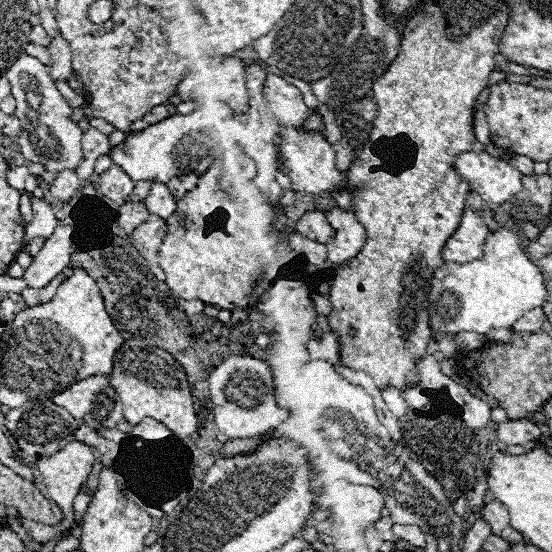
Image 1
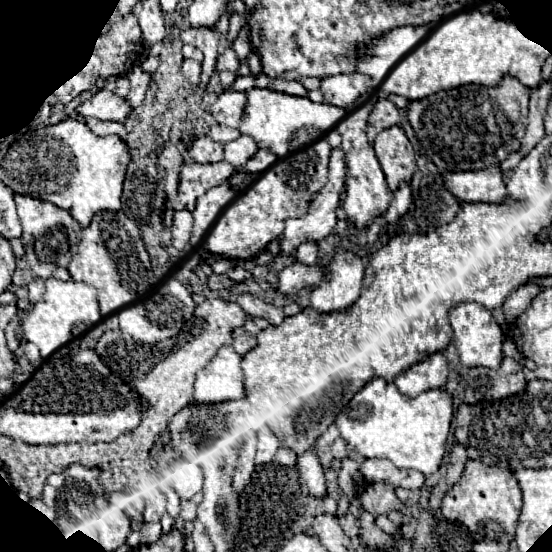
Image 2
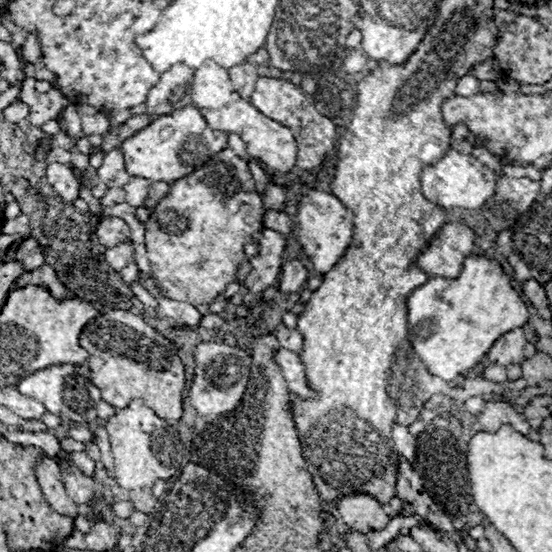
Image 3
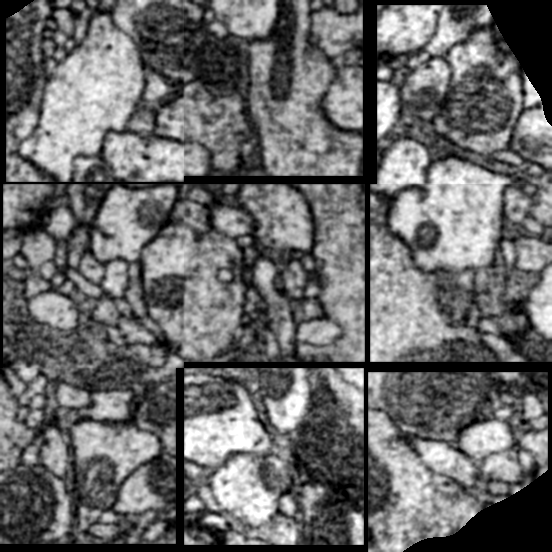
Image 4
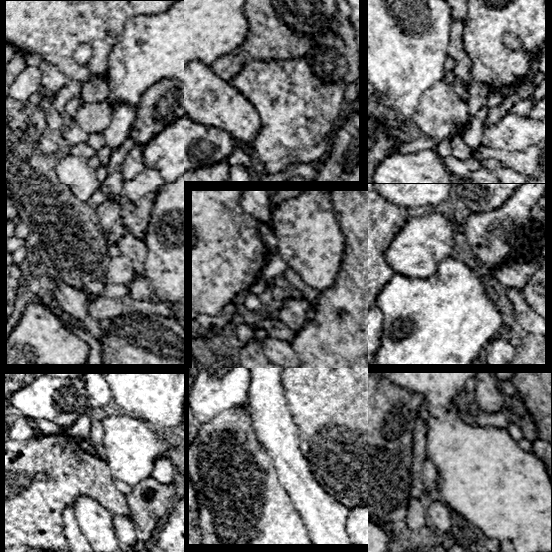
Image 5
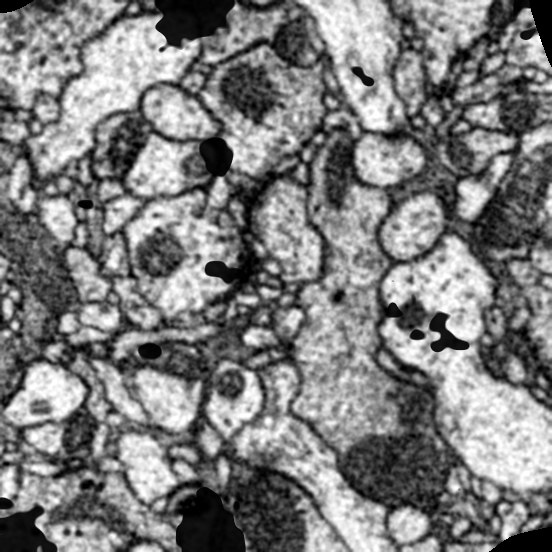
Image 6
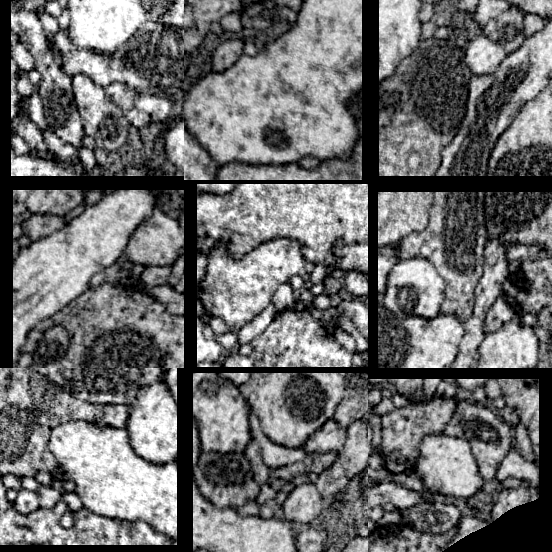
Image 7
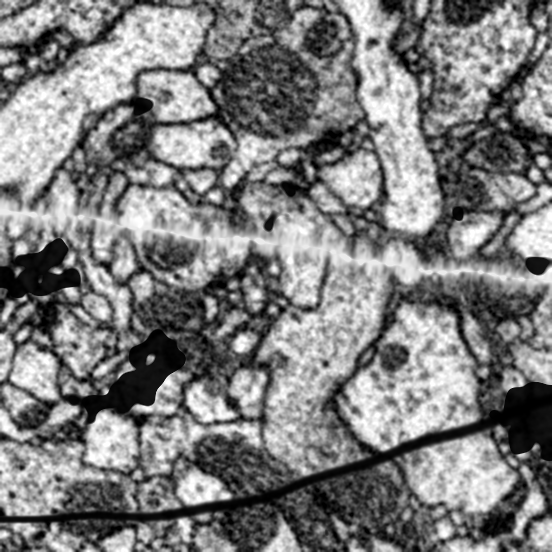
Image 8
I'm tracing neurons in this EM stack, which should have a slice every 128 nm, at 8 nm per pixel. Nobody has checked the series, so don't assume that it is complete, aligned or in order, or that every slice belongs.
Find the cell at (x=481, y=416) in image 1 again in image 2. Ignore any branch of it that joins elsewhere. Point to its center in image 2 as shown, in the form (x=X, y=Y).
(x=310, y=468)

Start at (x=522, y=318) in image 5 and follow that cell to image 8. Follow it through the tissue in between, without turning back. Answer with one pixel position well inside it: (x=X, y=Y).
(x=510, y=330)

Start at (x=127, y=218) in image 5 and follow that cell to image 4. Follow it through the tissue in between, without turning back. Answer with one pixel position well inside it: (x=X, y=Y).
(x=135, y=298)

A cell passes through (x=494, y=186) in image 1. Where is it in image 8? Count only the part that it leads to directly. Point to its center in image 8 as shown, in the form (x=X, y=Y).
(x=357, y=180)

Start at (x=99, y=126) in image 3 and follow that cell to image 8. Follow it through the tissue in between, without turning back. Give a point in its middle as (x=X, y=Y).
(x=23, y=145)

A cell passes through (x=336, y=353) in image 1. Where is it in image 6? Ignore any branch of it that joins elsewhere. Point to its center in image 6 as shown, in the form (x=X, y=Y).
(x=261, y=316)

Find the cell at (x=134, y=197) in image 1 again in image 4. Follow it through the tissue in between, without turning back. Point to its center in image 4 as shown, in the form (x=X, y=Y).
(x=106, y=312)

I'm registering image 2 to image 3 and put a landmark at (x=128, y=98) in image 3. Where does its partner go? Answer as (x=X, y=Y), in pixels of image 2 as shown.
(x=291, y=64)

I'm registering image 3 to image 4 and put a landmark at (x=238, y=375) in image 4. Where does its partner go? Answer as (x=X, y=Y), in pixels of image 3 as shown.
(x=185, y=345)

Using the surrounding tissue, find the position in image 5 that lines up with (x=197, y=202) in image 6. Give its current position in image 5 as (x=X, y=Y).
(x=219, y=196)

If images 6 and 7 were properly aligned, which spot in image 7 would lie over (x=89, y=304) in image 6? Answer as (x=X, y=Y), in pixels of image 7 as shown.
(x=365, y=447)

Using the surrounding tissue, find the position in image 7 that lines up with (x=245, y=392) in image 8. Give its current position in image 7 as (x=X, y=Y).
(x=398, y=269)

